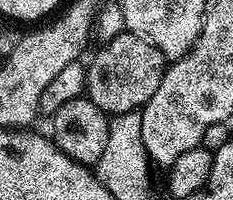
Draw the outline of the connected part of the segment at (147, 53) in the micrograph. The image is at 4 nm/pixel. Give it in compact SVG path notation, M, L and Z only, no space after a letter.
M129 31L120 32L114 38L98 46L100 47L95 51L94 58L86 65L85 96L89 97L92 103L96 103L96 107L100 107L103 112L110 115L141 110L146 101L152 99L152 95L156 95L156 87L160 87L162 74L168 69L166 58L156 47L152 47L152 43L148 43L144 38L137 37Z

